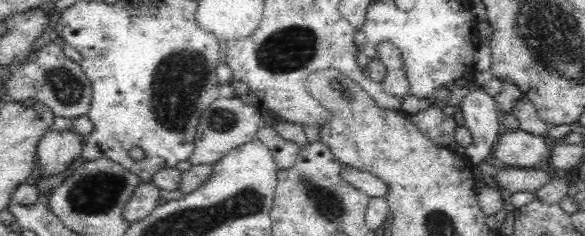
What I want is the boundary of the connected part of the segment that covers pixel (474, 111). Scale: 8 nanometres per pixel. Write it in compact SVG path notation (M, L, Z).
M473 89L455 105L455 109L462 113L465 128L472 133L472 144L466 148L465 155L474 167L479 166L490 156L496 137L502 132L496 103L482 89Z

